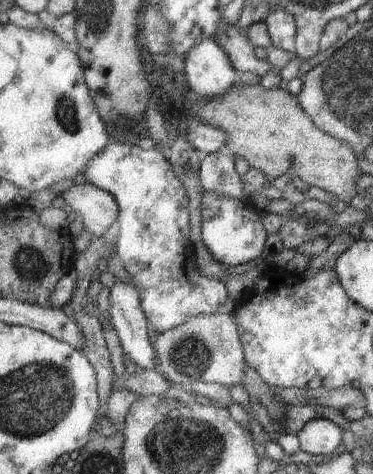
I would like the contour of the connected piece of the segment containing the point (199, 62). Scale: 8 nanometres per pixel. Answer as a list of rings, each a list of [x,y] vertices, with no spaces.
[[[205,37],[195,43],[184,57],[182,79],[192,94],[201,99],[215,99],[225,95],[233,85],[241,84],[241,72],[238,72],[225,51],[213,39]]]

